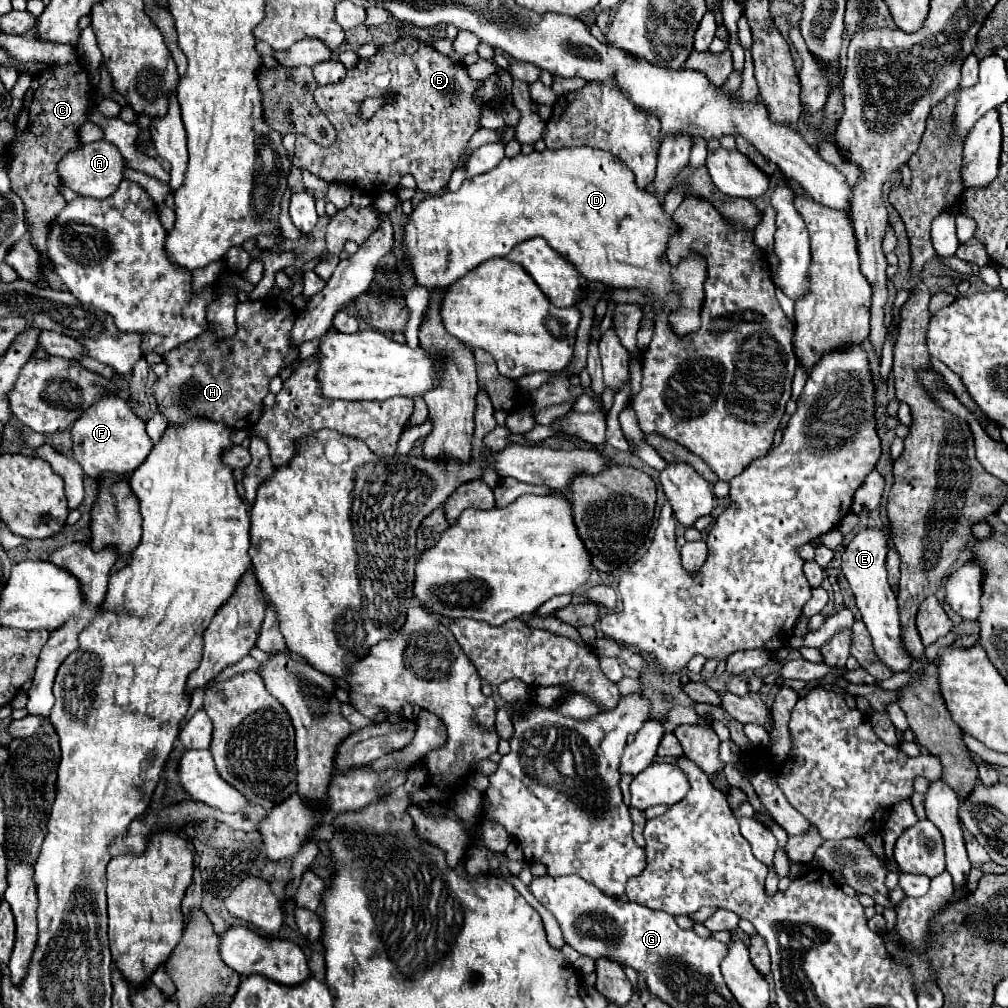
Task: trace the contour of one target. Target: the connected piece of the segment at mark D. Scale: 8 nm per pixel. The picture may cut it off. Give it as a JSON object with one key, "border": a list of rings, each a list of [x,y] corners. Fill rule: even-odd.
{"border":[[[566,147],[566,149],[544,149],[544,151],[532,151],[530,155],[516,155],[516,157],[504,157],[492,171],[486,171],[482,175],[474,175],[474,177],[468,177],[462,187],[458,191],[444,191],[440,195],[432,195],[432,197],[426,197],[422,199],[414,209],[412,213],[408,215],[408,221],[404,225],[404,239],[402,239],[402,263],[406,265],[412,281],[416,285],[422,285],[426,287],[428,291],[434,291],[434,289],[446,289],[446,285],[452,285],[458,277],[466,275],[470,269],[474,269],[476,265],[480,265],[482,261],[488,261],[492,257],[506,257],[518,243],[526,241],[526,239],[532,239],[532,237],[544,237],[548,241],[548,245],[552,249],[556,249],[558,253],[562,253],[566,259],[570,259],[576,269],[588,279],[588,281],[602,281],[606,283],[608,287],[614,287],[614,289],[642,289],[650,295],[650,305],[654,311],[658,309],[668,309],[672,311],[672,315],[668,317],[668,321],[672,323],[672,329],[682,335],[682,333],[692,333],[700,327],[700,303],[704,299],[704,279],[706,279],[706,263],[702,261],[702,257],[688,257],[684,259],[678,267],[670,267],[668,261],[660,261],[660,255],[666,251],[666,243],[668,243],[668,237],[670,233],[676,229],[674,221],[670,215],[666,215],[660,207],[660,201],[650,195],[648,191],[642,191],[634,185],[634,173],[622,163],[618,161],[618,157],[614,157],[612,153],[608,151],[602,151],[602,149],[592,149],[592,147]]]}

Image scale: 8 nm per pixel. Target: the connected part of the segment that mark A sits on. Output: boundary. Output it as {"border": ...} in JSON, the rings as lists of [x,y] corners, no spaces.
{"border":[[[96,141],[96,143],[80,145],[74,151],[68,151],[66,157],[62,157],[62,161],[58,163],[58,175],[64,181],[64,185],[76,191],[78,195],[92,197],[92,199],[106,199],[108,195],[114,193],[118,181],[122,181],[124,165],[126,165],[124,157],[112,143]]]}

